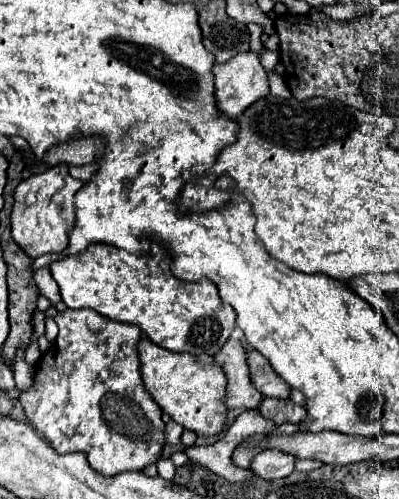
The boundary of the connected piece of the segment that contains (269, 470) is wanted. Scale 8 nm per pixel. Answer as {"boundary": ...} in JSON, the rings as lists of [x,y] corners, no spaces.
{"boundary":[[[265,448],[253,458],[251,470],[265,480],[277,480],[277,478],[291,476],[295,472],[295,462],[297,458],[283,450]]]}

